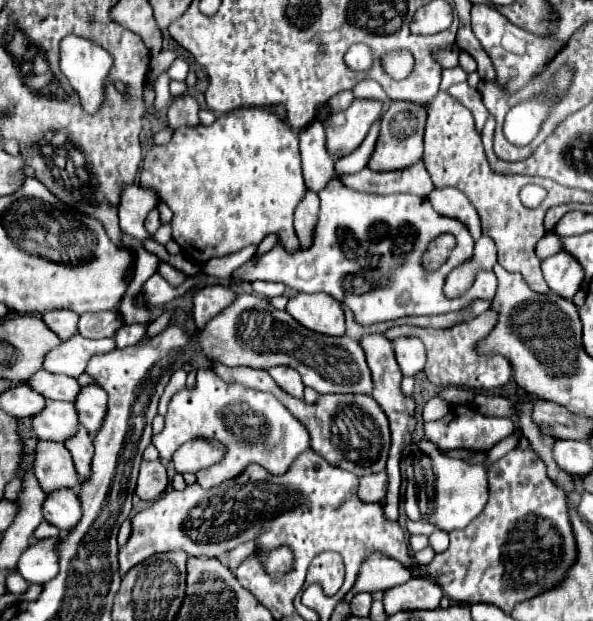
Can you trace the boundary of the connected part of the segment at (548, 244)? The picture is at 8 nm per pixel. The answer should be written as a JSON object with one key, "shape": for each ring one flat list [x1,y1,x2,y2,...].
{"shape":[[548,232,540,242,538,242,538,258,544,260,552,254,558,254,562,252,562,240,556,232]]}

